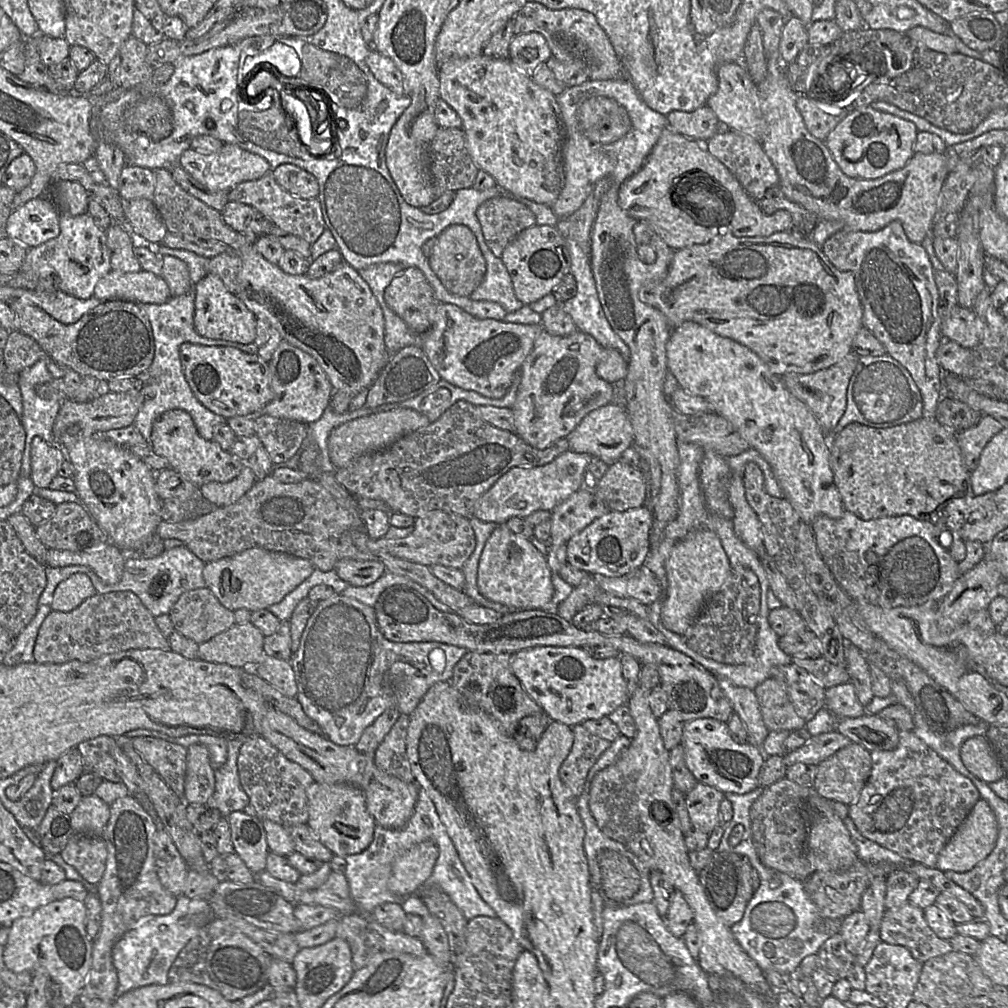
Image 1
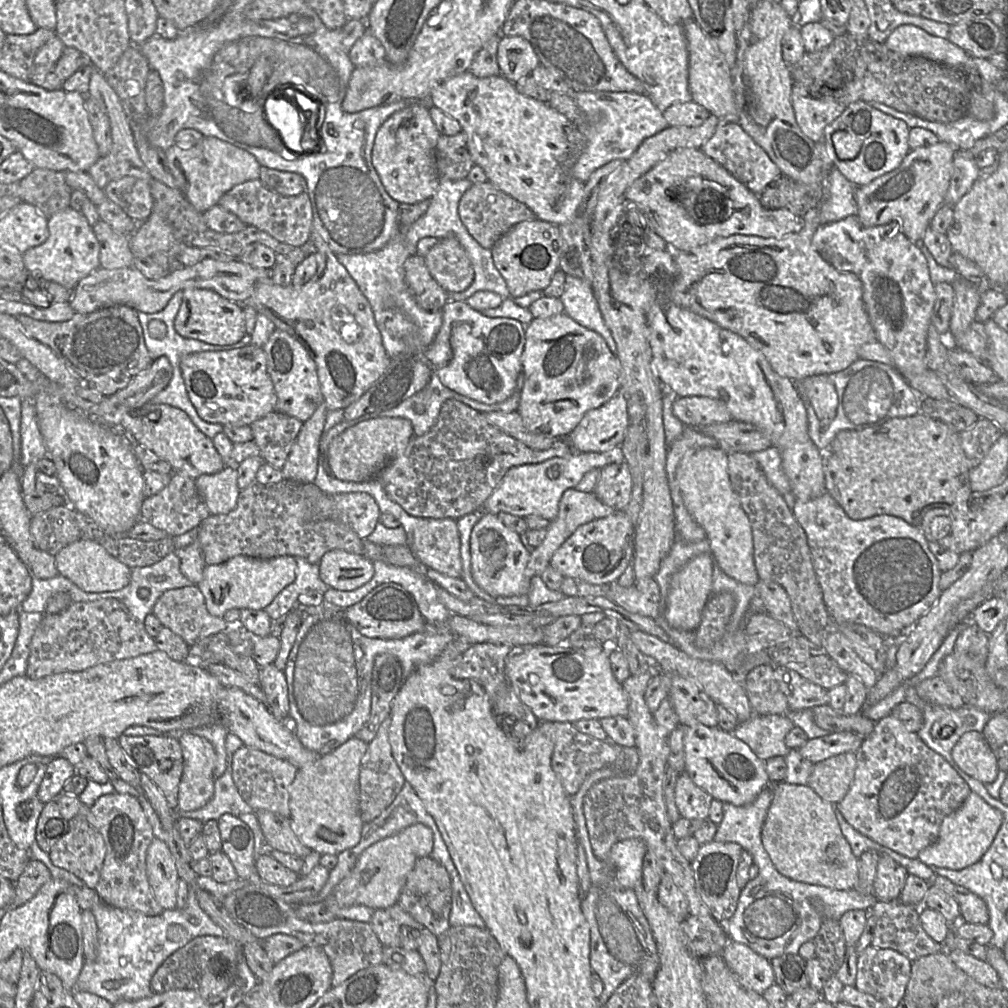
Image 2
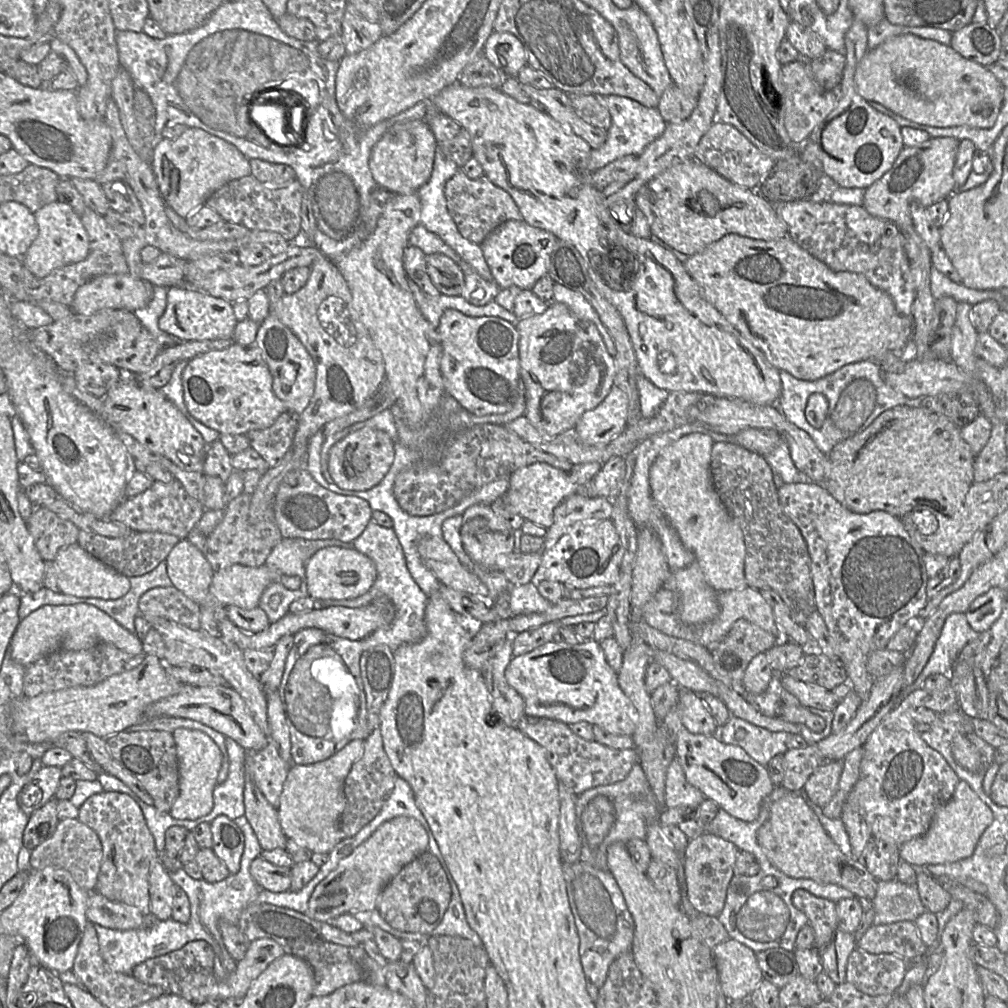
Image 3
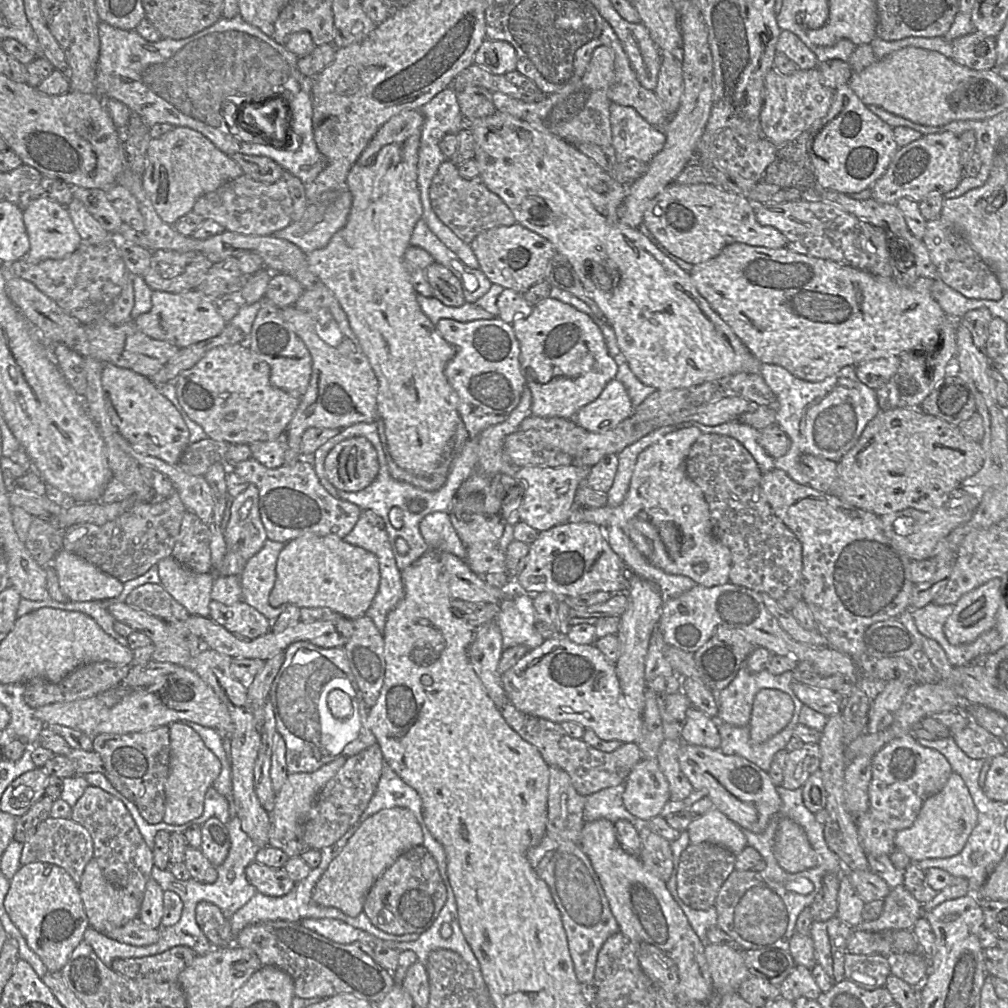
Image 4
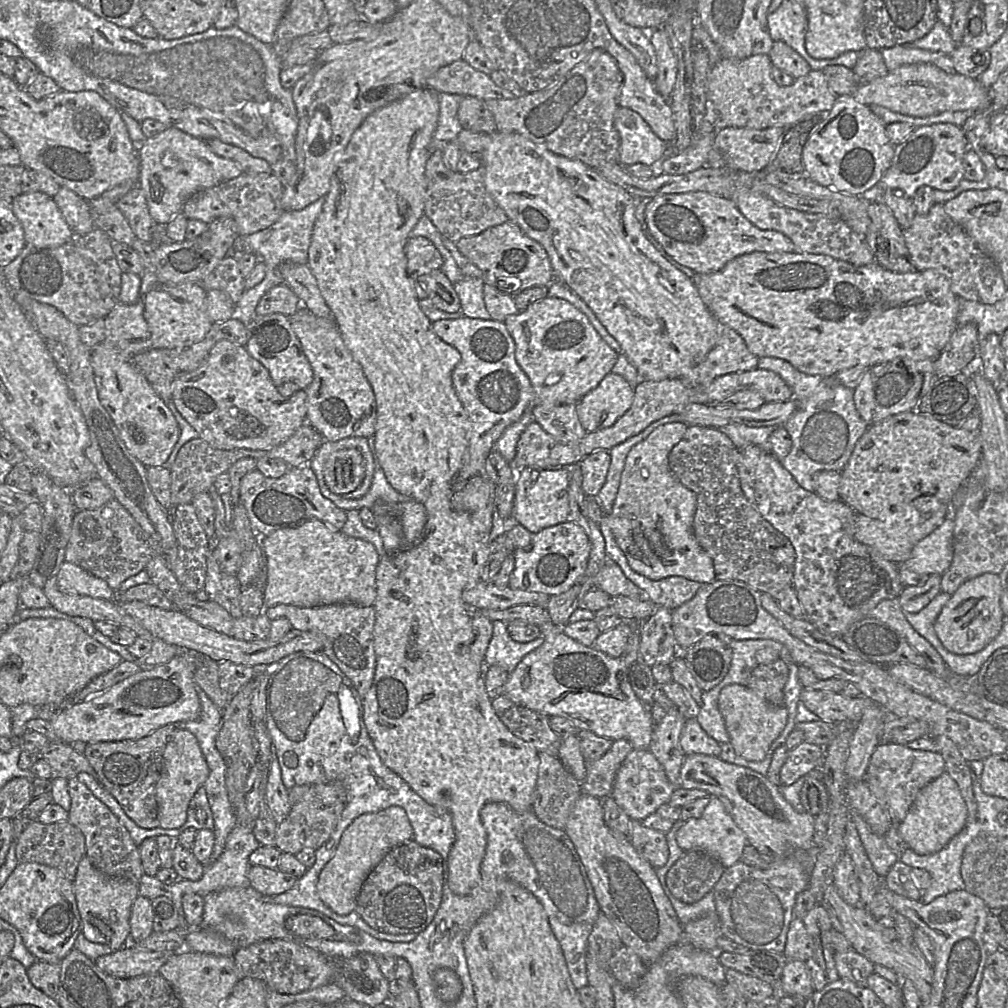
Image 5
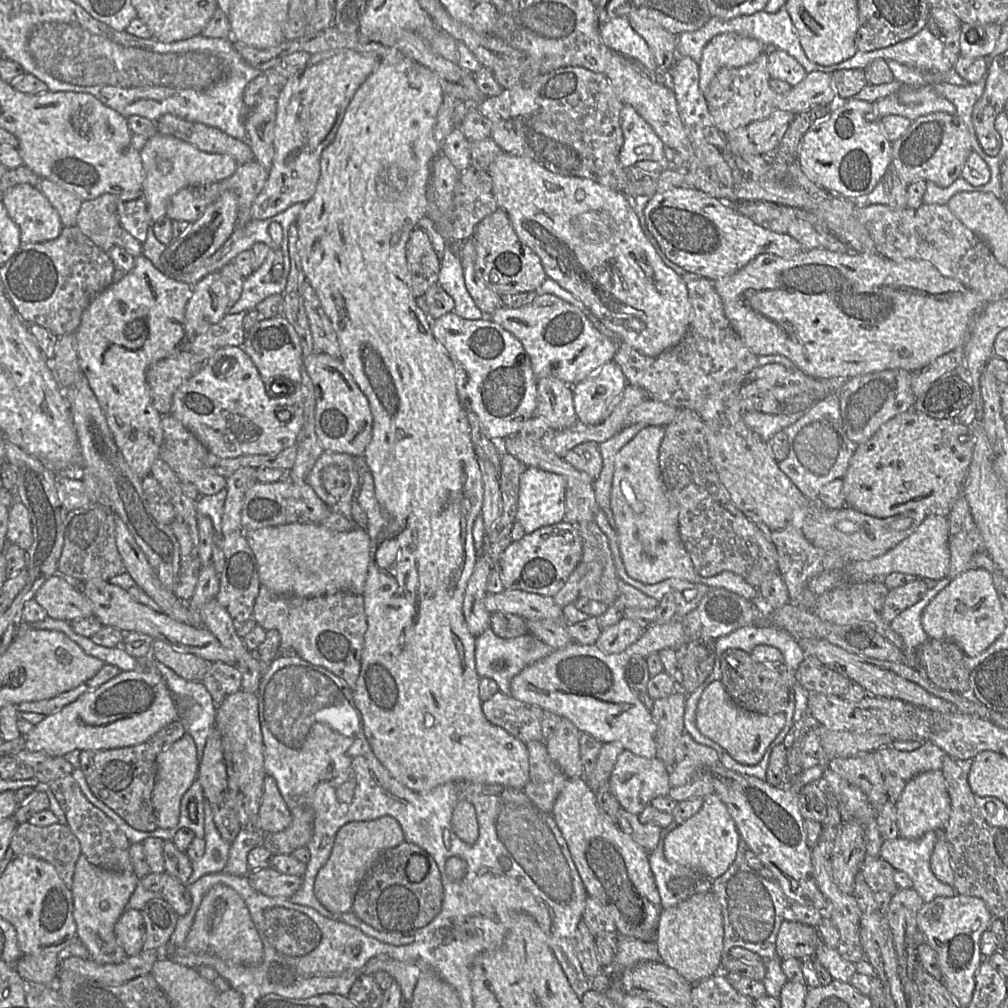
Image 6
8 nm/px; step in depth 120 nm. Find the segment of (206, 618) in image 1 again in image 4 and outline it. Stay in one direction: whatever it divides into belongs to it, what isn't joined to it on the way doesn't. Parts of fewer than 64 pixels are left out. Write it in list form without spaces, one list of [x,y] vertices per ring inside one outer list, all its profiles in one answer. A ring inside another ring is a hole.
[[[144,584],[127,596],[126,605],[145,611],[167,623],[185,621],[189,612],[179,604],[160,584]]]

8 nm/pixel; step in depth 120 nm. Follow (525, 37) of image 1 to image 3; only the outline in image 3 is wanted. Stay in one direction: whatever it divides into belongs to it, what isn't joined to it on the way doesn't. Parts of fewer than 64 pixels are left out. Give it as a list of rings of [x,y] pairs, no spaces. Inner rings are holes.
[[[492,32],[482,54],[505,77],[516,77],[527,66],[525,49],[520,40],[508,32]]]

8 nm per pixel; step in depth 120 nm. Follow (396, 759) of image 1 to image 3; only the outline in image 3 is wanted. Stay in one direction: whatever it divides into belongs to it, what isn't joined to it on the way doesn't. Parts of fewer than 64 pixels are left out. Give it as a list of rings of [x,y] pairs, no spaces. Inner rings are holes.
[[[379,727],[370,732],[364,740],[364,752],[357,759],[347,775],[344,783],[346,806],[340,818],[342,838],[356,835],[381,810],[393,791],[397,773],[384,751],[383,740]]]

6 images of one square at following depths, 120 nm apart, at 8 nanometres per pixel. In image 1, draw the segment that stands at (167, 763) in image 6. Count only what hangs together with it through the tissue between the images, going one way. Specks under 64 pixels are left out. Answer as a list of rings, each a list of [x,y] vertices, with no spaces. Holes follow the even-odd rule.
[[[193,744],[187,748],[183,798],[187,804],[205,804],[215,790],[215,776],[207,748]]]

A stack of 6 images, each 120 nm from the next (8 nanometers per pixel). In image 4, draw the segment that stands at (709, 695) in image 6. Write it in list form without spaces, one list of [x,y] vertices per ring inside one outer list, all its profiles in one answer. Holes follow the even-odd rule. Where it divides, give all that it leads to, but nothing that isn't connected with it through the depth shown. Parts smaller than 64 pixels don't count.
[[[764,688],[755,696],[749,720],[750,739],[762,743],[783,730],[791,721],[794,704],[778,689]]]

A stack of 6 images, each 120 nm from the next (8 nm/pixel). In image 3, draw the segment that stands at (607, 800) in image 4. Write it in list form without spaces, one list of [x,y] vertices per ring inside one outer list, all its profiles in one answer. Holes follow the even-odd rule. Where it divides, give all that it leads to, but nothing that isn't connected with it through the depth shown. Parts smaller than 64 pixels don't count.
[[[638,761],[634,764],[625,779],[613,784],[597,786],[579,794],[576,796],[575,816],[576,828],[581,838],[580,860],[600,870],[607,871],[607,847],[617,842],[626,844],[629,840],[635,838],[645,840],[647,836],[648,825],[654,821],[659,821],[659,814],[662,809],[663,808],[659,807],[655,797],[653,796],[647,778]],[[599,795],[606,796],[612,801],[615,809],[615,821],[599,848],[593,849],[589,845],[586,838],[582,822],[582,813],[589,801]]]

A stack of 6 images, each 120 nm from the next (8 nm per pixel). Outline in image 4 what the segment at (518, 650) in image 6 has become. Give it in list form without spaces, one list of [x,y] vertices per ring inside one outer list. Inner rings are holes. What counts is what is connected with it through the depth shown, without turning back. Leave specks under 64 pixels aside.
[[[510,594],[499,605],[500,612],[494,621],[501,631],[504,650],[520,644],[531,650],[544,642],[535,627],[541,620],[530,595]]]

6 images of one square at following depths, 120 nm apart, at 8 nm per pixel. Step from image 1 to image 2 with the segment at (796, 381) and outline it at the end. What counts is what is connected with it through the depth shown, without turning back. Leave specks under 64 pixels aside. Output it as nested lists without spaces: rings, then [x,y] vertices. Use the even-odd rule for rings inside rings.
[[[828,374],[813,375],[798,382],[804,400],[810,402],[822,427],[828,426],[836,416],[838,395]]]

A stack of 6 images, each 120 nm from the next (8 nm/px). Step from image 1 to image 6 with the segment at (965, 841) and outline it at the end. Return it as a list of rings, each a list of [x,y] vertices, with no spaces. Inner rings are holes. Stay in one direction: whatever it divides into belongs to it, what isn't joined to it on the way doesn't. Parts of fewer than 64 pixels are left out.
[[[942,770],[923,772],[913,777],[896,802],[900,836],[919,839],[930,831],[943,831],[951,811],[950,796]]]

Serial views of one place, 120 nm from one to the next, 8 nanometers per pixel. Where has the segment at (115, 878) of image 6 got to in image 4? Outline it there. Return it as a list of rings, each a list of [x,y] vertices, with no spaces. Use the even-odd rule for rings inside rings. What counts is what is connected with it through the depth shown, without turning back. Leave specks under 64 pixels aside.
[[[95,859],[83,871],[78,885],[89,927],[106,932],[138,917],[140,902],[130,893],[108,882]]]

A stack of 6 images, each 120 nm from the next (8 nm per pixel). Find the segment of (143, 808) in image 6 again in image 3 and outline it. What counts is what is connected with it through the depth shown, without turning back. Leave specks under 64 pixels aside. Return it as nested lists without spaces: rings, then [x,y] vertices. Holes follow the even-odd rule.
[[[121,731],[105,739],[114,761],[132,775],[153,799],[160,812],[169,812],[179,794],[179,769],[172,733],[166,731]]]

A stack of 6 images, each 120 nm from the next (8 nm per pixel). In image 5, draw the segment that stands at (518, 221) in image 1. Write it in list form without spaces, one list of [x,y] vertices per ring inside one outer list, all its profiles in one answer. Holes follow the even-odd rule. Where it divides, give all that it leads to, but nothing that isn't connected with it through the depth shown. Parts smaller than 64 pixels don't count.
[[[433,150],[426,164],[425,214],[431,219],[444,238],[457,242],[484,230],[503,224],[507,214],[492,199],[485,187],[484,167],[461,173],[448,169],[442,157],[442,150]]]

